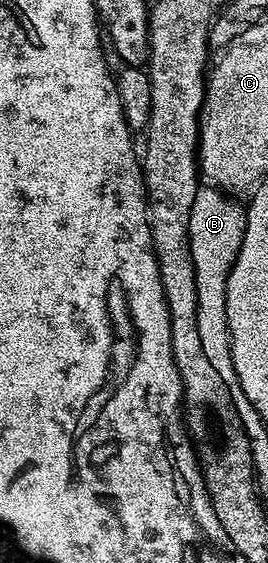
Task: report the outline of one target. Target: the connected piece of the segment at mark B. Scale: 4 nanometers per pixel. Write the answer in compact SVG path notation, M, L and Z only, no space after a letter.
M217 188L199 189L190 213L190 259L196 272L198 297L197 324L202 327L201 347L224 350L232 357L230 343L230 273L238 263L240 244L244 244L246 212L237 197Z

